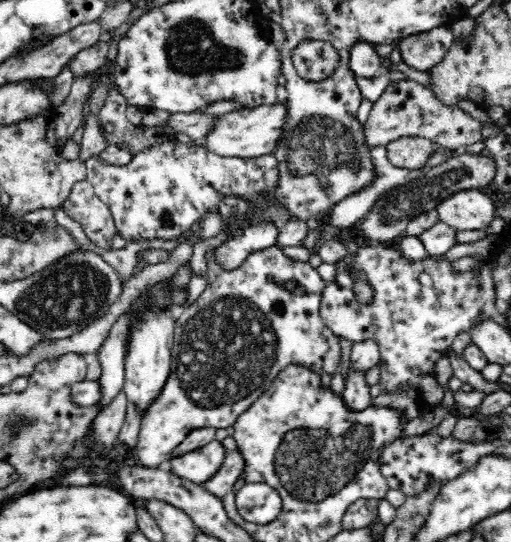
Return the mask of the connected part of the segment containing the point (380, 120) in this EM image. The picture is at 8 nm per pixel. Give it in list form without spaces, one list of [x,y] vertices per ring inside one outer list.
[[[405,79],[389,84],[382,96],[373,104],[363,133],[367,149],[387,147],[387,144],[406,137],[432,140],[443,150],[461,151],[482,139],[481,120],[463,112],[459,106],[441,103],[425,85]]]

